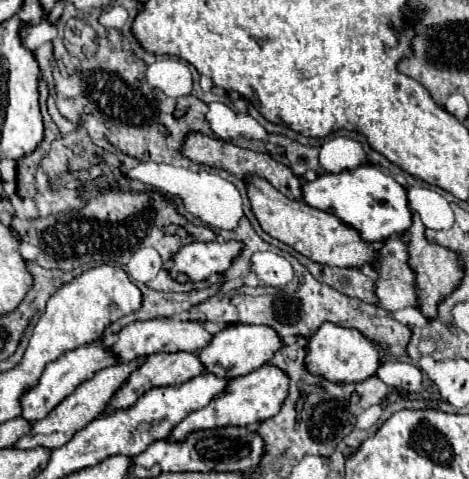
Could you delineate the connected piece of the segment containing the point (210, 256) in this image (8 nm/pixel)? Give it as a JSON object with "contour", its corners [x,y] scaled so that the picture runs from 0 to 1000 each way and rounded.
{"contour":[[[414,503],[371,528],[358,570],[380,591],[435,587],[448,574],[478,570],[512,520],[516,507],[507,503]]]}

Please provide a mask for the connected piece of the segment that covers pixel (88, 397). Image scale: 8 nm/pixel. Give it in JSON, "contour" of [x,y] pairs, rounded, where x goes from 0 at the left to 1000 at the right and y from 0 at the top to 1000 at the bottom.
{"contour":[[[294,749],[286,758],[273,758],[273,762],[239,762],[239,766],[226,766],[217,775],[209,775],[192,795],[175,800],[154,825],[145,825],[132,841],[124,841],[115,850],[115,858],[102,862],[102,871],[94,871],[90,879],[77,879],[68,887],[68,896],[47,908],[30,933],[34,937],[72,937],[72,933],[98,933],[98,937],[119,937],[128,929],[141,929],[162,900],[171,900],[179,887],[188,887],[188,879],[205,875],[209,862],[222,858],[222,846],[239,833],[243,816],[264,800],[264,791],[286,775],[294,770],[299,762],[307,758],[307,749]]]}

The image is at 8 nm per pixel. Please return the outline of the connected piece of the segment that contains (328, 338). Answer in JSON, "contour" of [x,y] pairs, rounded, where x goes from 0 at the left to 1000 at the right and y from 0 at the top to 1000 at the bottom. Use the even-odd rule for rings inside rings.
{"contour":[[[687,674],[682,687],[657,708],[648,758],[665,783],[708,795],[716,804],[742,804],[793,787],[810,762],[810,745],[806,745],[806,724],[789,716],[768,691],[708,674]]]}

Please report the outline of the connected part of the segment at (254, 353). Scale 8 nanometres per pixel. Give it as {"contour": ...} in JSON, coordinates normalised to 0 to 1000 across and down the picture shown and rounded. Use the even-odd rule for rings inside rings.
{"contour":[[[490,678],[469,695],[461,695],[452,712],[422,733],[422,745],[439,779],[482,791],[482,787],[512,787],[559,766],[580,749],[580,737],[588,737],[597,724],[601,712],[584,687],[571,687],[563,678]]]}

